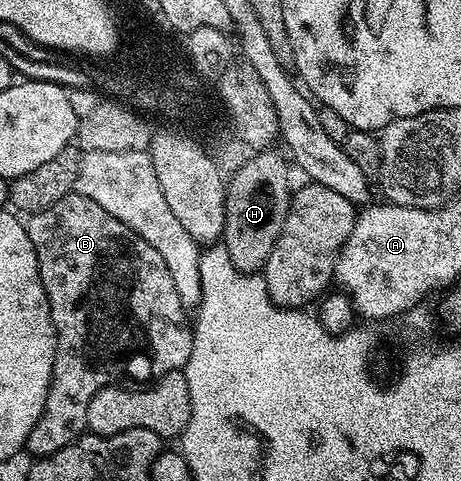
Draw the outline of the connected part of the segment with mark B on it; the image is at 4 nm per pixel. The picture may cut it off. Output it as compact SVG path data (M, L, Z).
M74 191L66 193L60 201L53 203L53 207L45 207L45 211L30 214L26 218L25 224L29 235L29 243L33 243L33 247L37 251L41 283L45 287L45 295L49 299L51 318L55 328L55 358L53 359L49 391L45 395L45 407L41 411L41 419L37 419L33 431L29 431L29 439L25 446L26 452L31 452L30 456L38 459L53 455L53 451L61 451L61 447L65 447L83 436L87 429L89 399L93 399L93 395L97 395L97 391L101 391L105 386L120 383L147 383L152 379L161 378L167 373L180 372L186 366L191 354L193 325L189 320L188 310L182 307L180 296L177 295L176 284L173 283L172 276L169 275L165 259L145 239L135 234L125 223L114 218L108 211L105 211L104 207L98 206L92 199L87 199L85 195Z

